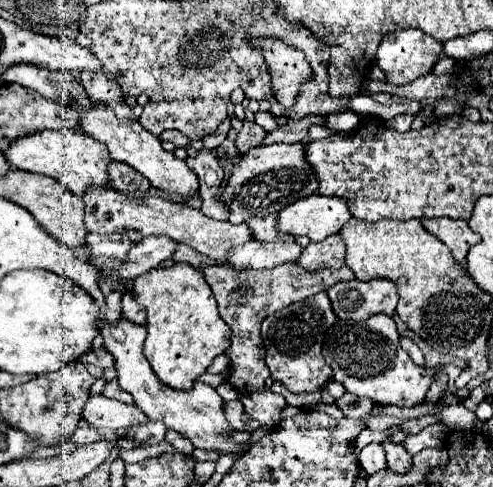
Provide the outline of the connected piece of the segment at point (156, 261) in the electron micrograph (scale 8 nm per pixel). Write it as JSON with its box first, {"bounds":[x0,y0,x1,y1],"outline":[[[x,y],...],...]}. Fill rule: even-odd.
{"bounds":[118,237,176,283],"outline":[[[146,237],[144,241],[134,243],[128,253],[128,261],[124,261],[124,265],[118,269],[120,281],[130,283],[134,277],[160,265],[160,261],[172,259],[174,247],[176,243],[168,237]]]}

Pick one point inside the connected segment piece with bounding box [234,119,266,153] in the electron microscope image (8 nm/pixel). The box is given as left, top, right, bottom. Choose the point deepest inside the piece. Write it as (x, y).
(251, 135)

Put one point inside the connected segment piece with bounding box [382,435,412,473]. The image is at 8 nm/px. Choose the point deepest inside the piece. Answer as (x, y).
(398, 459)

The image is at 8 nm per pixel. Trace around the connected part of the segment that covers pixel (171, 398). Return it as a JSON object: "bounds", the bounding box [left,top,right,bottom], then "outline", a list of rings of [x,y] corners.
{"bounds":[96,317,244,455],"outline":[[[120,317],[116,323],[100,319],[96,321],[96,325],[104,339],[104,347],[116,359],[114,367],[118,371],[120,387],[134,397],[134,403],[146,413],[148,419],[162,421],[168,429],[174,429],[186,435],[188,439],[192,439],[194,447],[200,447],[200,449],[218,449],[222,455],[240,453],[244,449],[244,445],[236,445],[224,437],[224,433],[232,431],[232,427],[226,421],[222,411],[224,401],[214,387],[202,381],[194,381],[194,387],[190,391],[176,391],[176,389],[168,389],[156,377],[156,373],[152,373],[152,367],[148,365],[148,359],[144,357],[144,337],[146,337],[144,325],[132,325],[132,321],[124,321],[124,317]]]}

